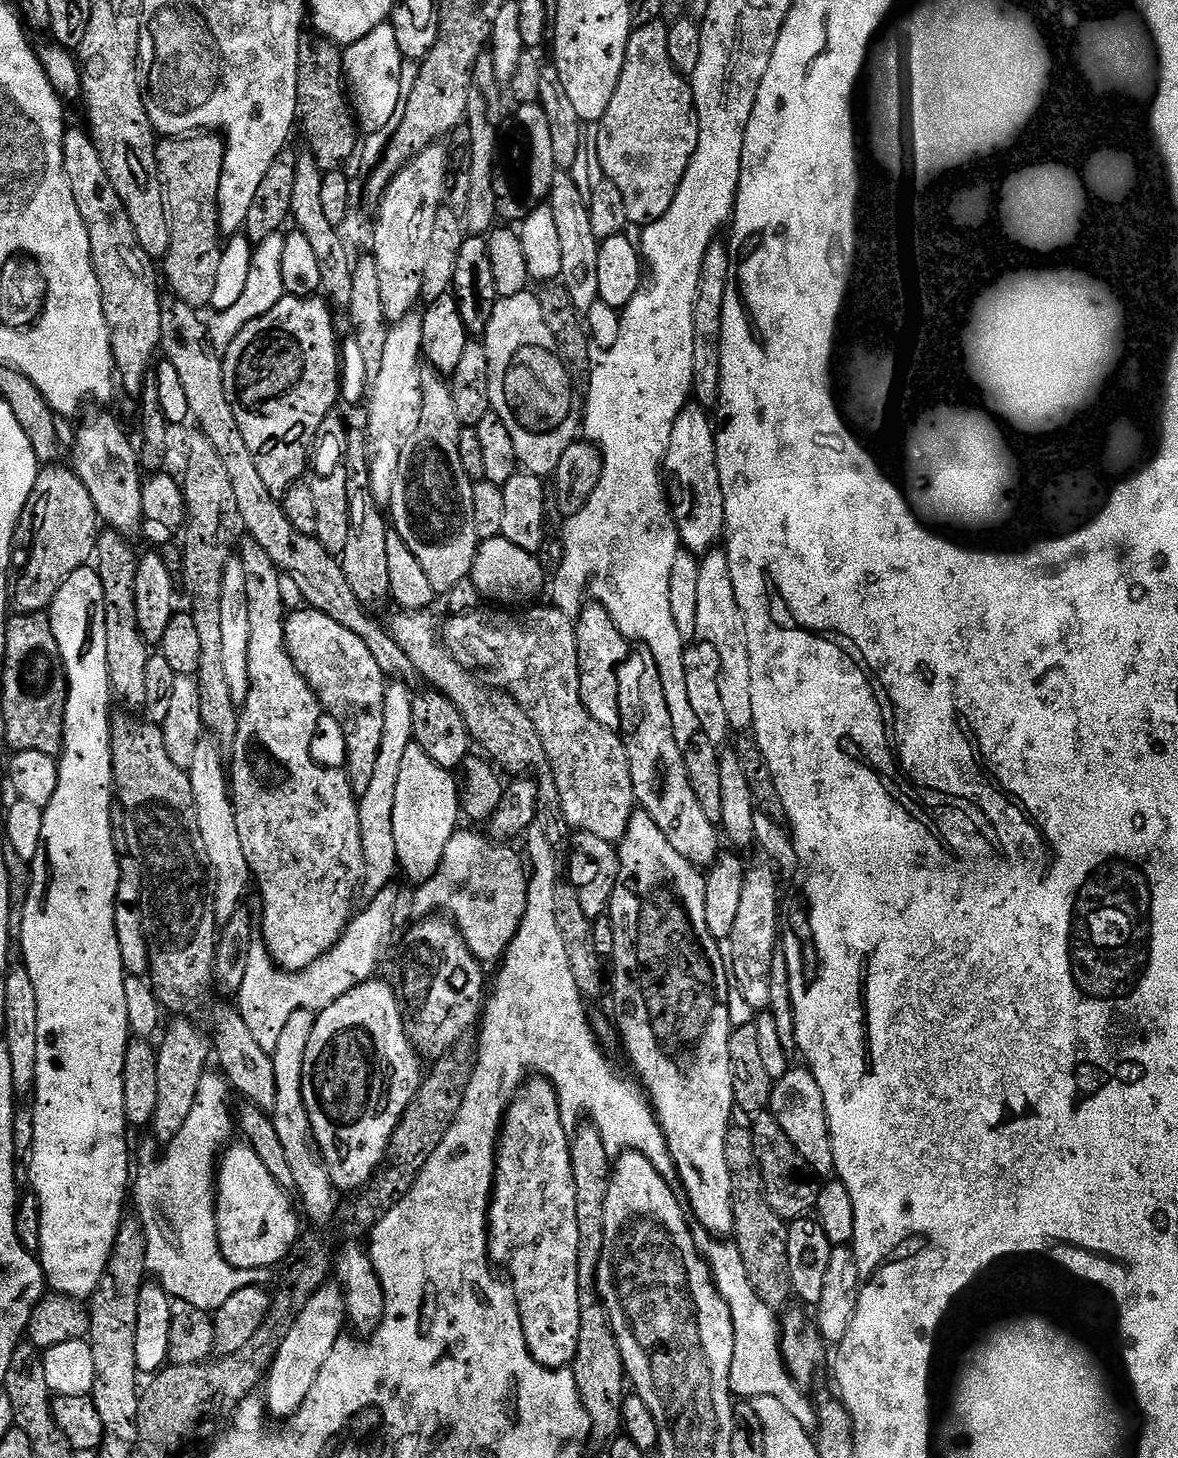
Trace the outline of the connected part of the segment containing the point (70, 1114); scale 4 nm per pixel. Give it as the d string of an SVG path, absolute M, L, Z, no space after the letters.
M85 566L74 570L62 582L50 605L50 619L52 633L60 651L60 663L64 669L64 678L68 681L68 697L64 707L64 746L56 765L56 789L50 802L42 809L44 821L42 834L39 839L44 843L44 852L48 855L48 873L45 874L44 889L41 890L40 900L35 904L32 898L25 899L22 905L22 926L18 943L20 952L24 955L22 964L28 969L30 979L34 984L38 1000L37 1022L37 1066L34 1099L36 1105L32 1108L32 1161L28 1164L28 1180L32 1183L31 1191L40 1200L40 1247L38 1259L40 1269L44 1271L47 1287L53 1293L70 1296L74 1300L87 1301L96 1292L98 1282L102 1282L102 1274L108 1265L112 1253L112 1246L122 1221L125 1219L124 1199L130 1196L130 1172L128 1176L128 1131L129 1122L126 1118L126 1102L124 1101L124 1055L128 1049L130 1029L126 1018L126 988L124 986L124 963L122 950L118 950L118 930L116 929L116 895L120 892L120 860L116 857L118 840L112 837L112 808L114 812L114 785L112 782L112 721L108 716L110 700L114 698L108 663L106 662L106 606L104 605L104 591L102 578L96 573L95 567Z

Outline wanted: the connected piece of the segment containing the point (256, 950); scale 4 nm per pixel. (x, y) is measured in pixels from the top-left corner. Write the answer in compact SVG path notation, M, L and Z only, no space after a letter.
M395 885L384 887L367 903L368 906L349 921L347 929L331 951L298 972L286 972L278 968L263 939L252 940L247 955L246 975L236 995L236 1008L258 1046L273 1050L294 1012L308 1010L318 1014L333 1005L342 994L375 977L382 950L396 926L398 892Z

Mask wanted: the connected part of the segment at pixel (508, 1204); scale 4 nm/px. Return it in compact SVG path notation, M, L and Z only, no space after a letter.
M528 1078L521 1084L519 1092L513 1097L503 1118L499 1133L498 1147L495 1150L495 1180L492 1184L491 1204L488 1207L488 1254L493 1265L508 1268L507 1279L516 1296L516 1305L520 1311L520 1322L526 1346L530 1354L543 1368L566 1368L576 1358L578 1334L580 1333L580 1291L578 1290L578 1198L574 1194L574 1170L572 1169L572 1145L570 1132L566 1127L558 1094L547 1078Z

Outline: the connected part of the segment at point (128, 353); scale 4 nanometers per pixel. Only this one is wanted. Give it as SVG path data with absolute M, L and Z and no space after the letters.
M65 131L64 169L90 238L92 269L96 271L102 294L102 310L106 314L118 384L136 398L153 367L152 355L157 355L160 347L162 289L156 285L158 268L146 250L142 250L134 234L134 226L130 226L130 214L126 214L126 206L122 206L122 198L118 198L118 190L114 190L106 174L106 166L102 166L102 158L87 131Z

